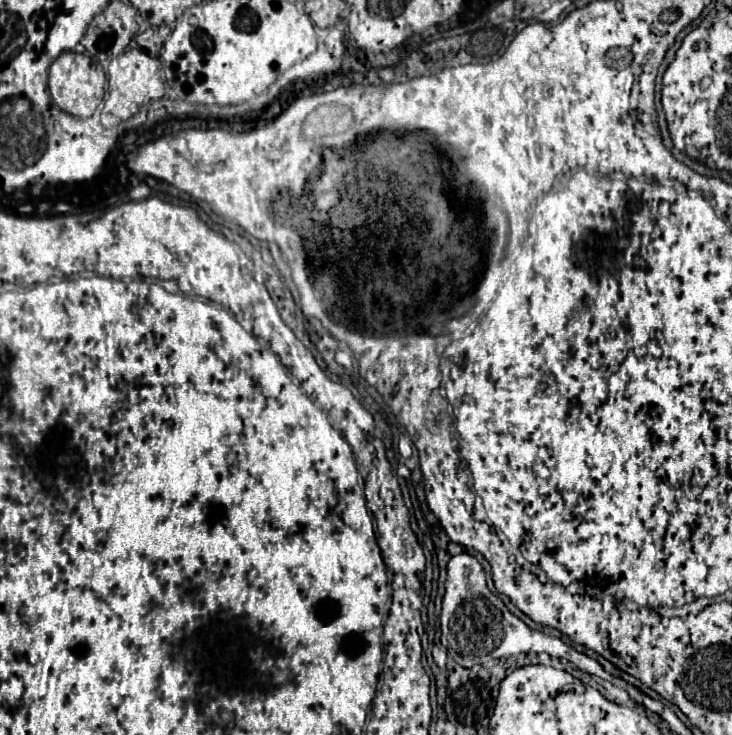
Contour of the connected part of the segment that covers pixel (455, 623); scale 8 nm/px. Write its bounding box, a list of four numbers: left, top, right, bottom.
[440,553,572,667]

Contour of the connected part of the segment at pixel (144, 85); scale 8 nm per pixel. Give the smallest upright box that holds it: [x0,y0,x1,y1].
[102,49,164,129]

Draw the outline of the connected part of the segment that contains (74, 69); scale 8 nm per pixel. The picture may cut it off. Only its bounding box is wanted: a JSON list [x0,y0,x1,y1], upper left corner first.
[50,51,106,117]

